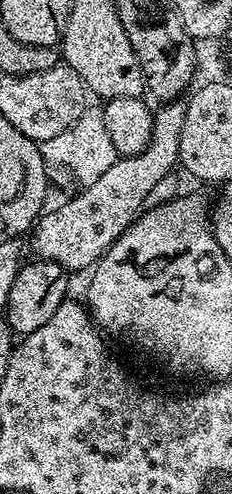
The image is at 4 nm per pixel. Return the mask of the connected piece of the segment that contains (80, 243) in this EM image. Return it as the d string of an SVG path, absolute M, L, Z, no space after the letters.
M180 100L162 104L154 112L151 143L144 151L134 157L118 156L117 162L107 167L107 171L103 171L95 183L86 184L81 189L82 193L75 194L58 209L50 208L34 224L31 230L33 249L37 252L34 254L40 260L59 263L66 271L88 270L96 265L115 243L115 239L119 239L119 235L123 235L123 231L127 231L127 227L146 208L145 200L152 195L153 188L173 168L178 168L177 148L184 115L185 106Z

